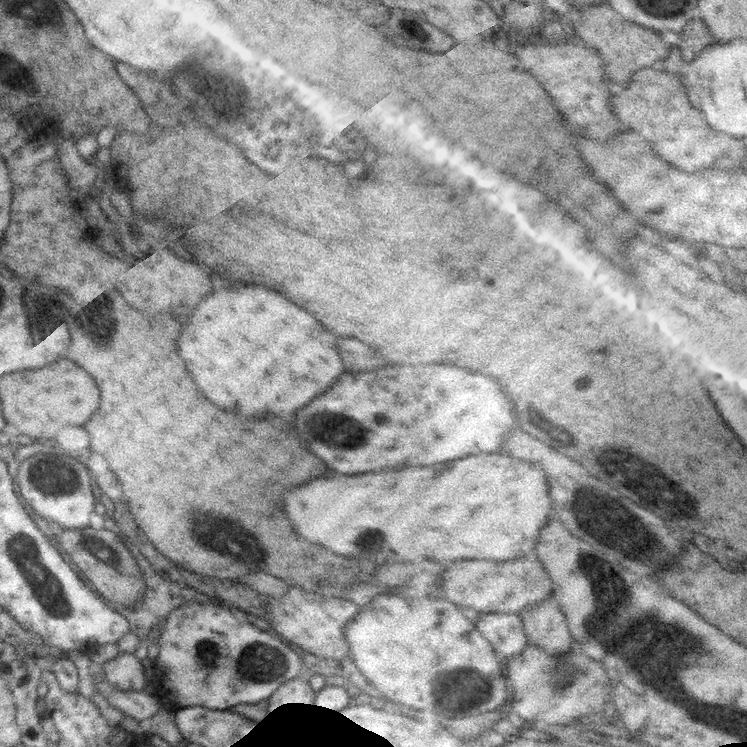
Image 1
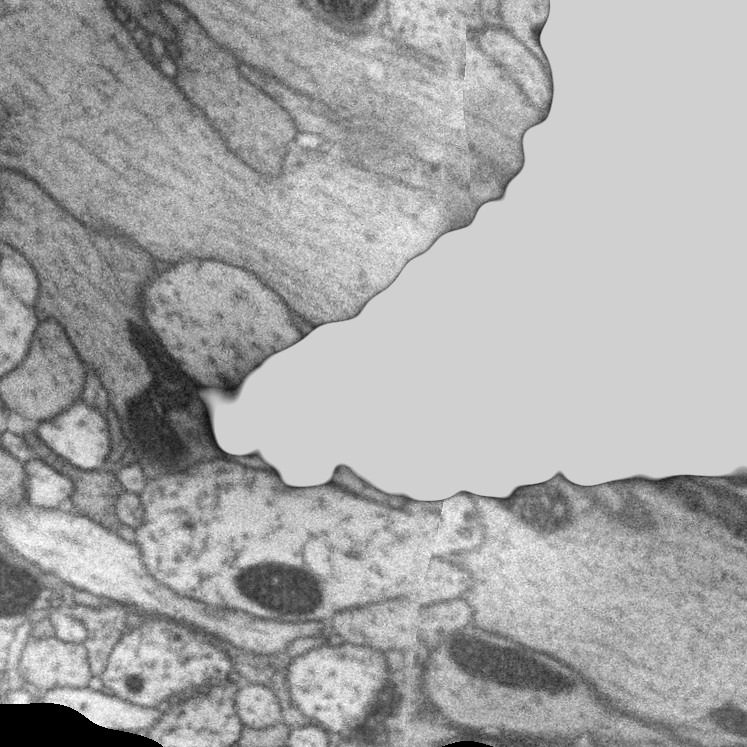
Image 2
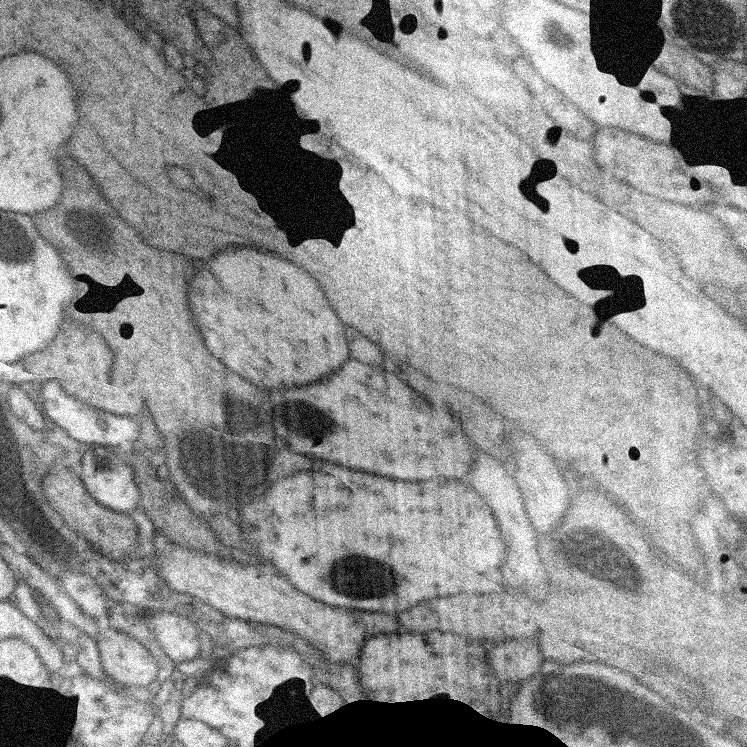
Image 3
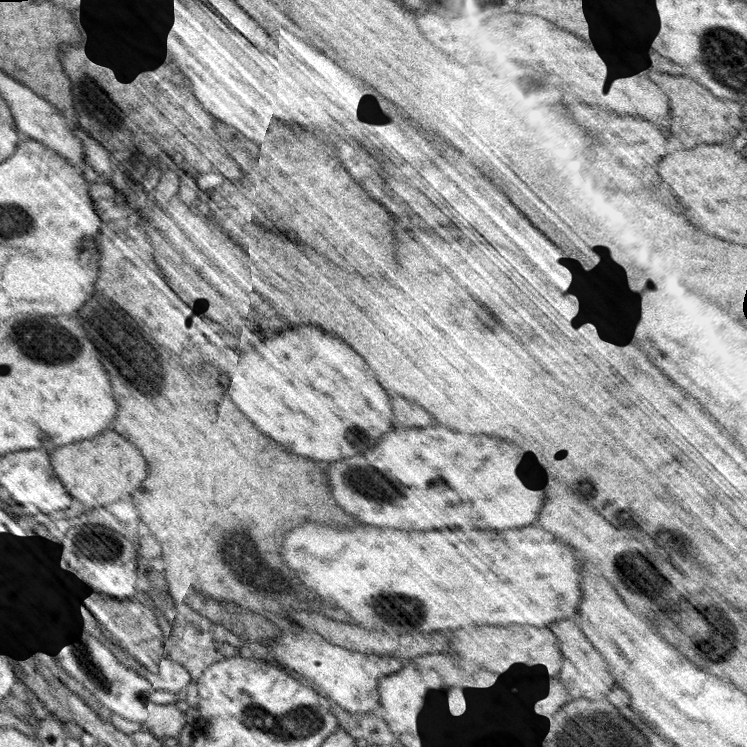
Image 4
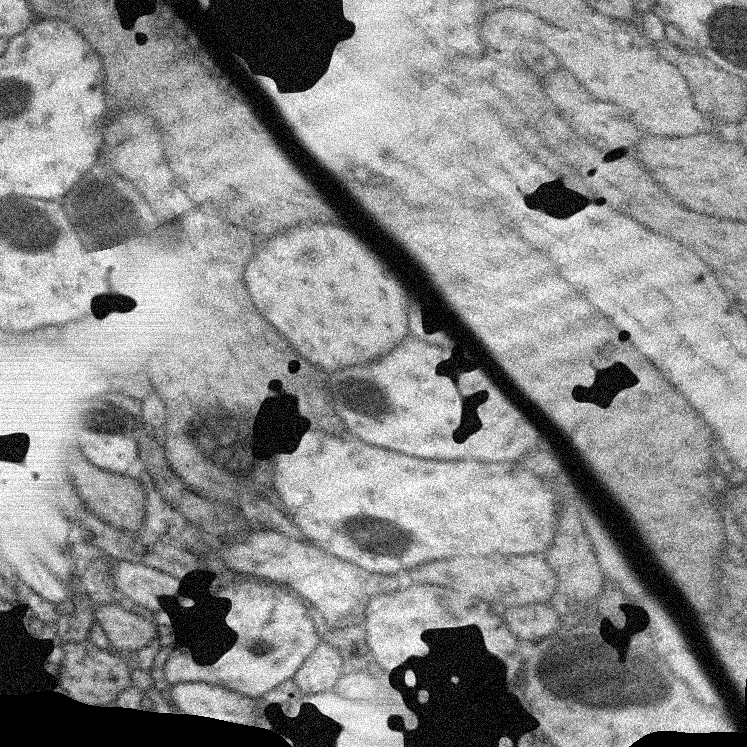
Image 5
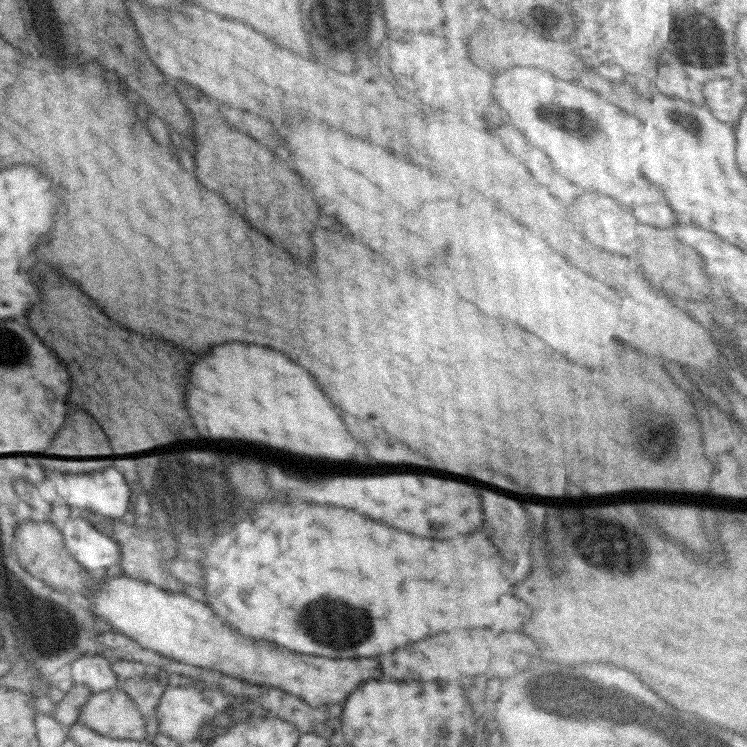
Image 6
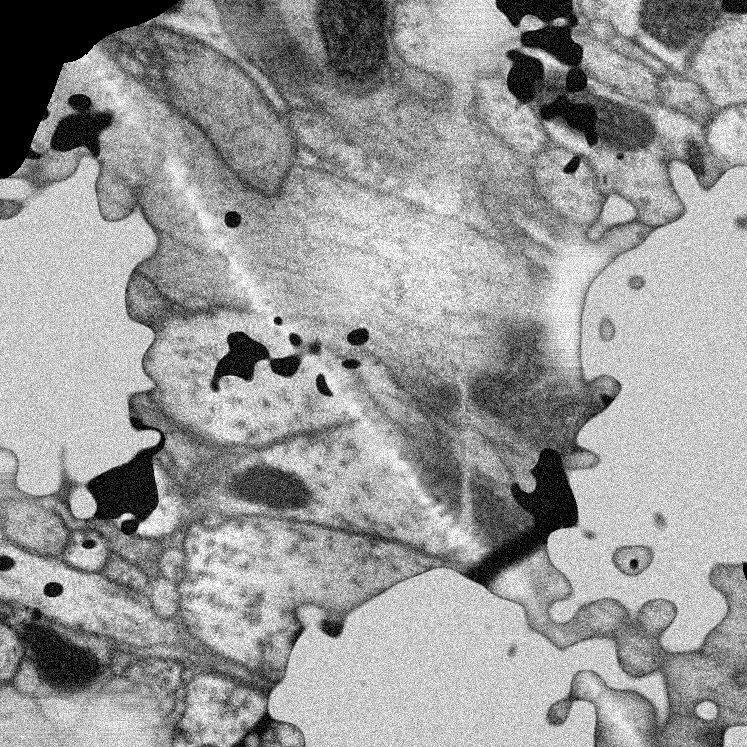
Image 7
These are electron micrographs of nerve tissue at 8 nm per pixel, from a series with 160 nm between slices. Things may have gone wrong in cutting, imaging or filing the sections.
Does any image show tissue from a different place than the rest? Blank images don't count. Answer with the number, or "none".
none

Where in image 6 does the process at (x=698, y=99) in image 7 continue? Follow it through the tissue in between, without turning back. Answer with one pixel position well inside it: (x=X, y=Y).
(x=728, y=102)

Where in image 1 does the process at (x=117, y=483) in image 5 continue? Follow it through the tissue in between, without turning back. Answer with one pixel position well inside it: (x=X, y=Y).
(x=103, y=558)

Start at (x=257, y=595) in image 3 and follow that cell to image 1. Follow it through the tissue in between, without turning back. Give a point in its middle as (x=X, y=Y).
(x=316, y=624)

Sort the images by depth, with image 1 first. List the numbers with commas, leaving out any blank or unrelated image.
1, 4, 5, 3, 6, 2, 7

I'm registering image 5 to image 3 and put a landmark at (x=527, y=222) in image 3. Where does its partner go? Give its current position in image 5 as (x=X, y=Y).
(x=535, y=229)

